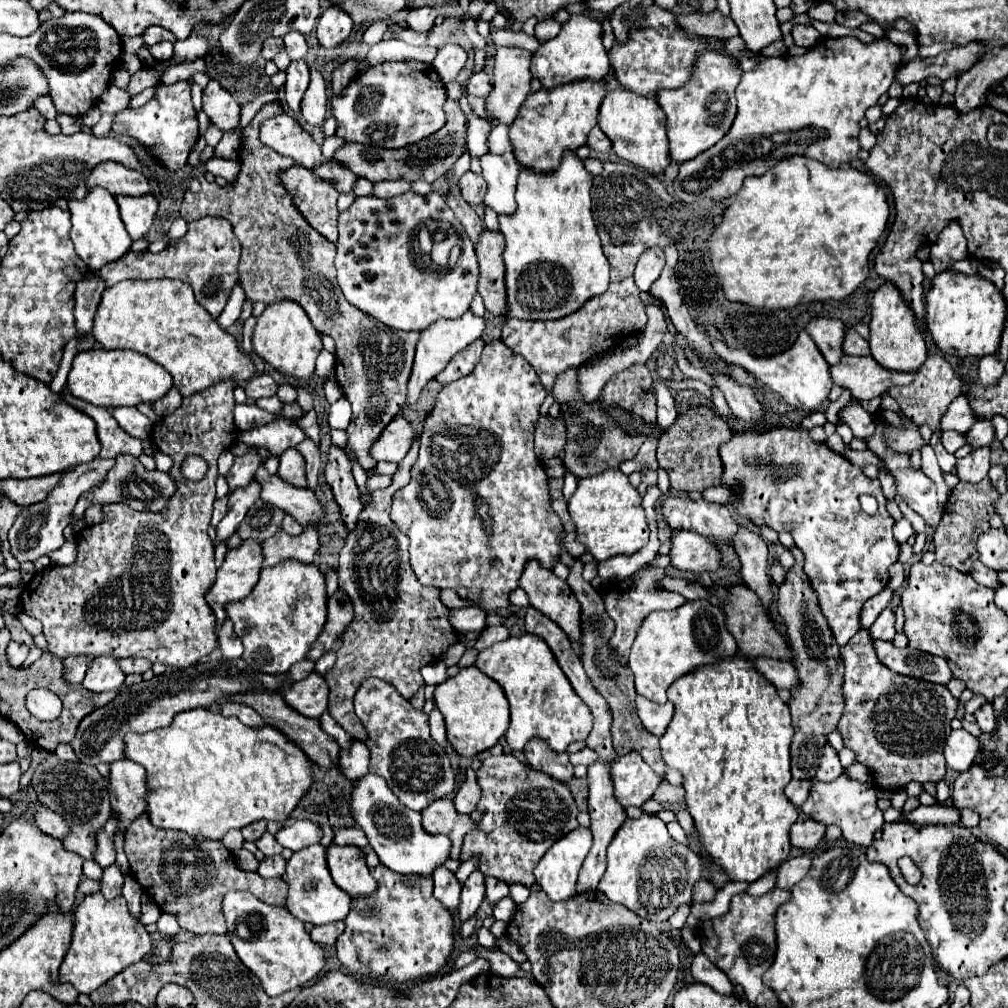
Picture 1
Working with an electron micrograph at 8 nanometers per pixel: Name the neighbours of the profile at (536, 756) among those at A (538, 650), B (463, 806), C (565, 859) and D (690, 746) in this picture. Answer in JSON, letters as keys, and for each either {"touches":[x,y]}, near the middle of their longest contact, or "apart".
{"A":{"touches":[544,743]},"B":"apart","C":"apart","D":"apart"}

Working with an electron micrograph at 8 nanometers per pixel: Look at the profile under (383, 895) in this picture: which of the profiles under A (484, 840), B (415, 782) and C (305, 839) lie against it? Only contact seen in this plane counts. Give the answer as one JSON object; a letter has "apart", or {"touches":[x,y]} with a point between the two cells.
{"A":"apart","B":"apart","C":"apart"}

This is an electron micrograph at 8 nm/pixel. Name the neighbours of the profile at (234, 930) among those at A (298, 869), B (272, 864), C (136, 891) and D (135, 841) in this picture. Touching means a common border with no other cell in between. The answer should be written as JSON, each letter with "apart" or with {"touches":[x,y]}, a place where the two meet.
{"A":{"touches":[293,915]},"B":"apart","C":"apart","D":{"touches":[249,892]}}

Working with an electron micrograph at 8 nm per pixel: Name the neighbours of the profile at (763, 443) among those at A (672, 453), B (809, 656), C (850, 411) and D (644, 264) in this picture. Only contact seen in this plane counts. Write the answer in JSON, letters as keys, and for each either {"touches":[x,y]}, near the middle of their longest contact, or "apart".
{"A":{"touches":[719,456]},"B":{"touches":[816,596]},"C":"apart","D":"apart"}

